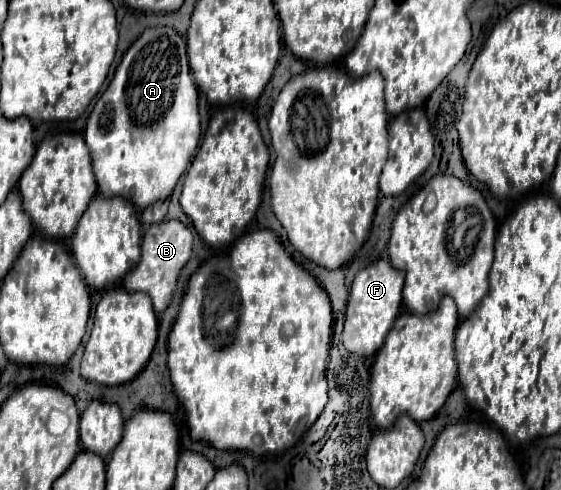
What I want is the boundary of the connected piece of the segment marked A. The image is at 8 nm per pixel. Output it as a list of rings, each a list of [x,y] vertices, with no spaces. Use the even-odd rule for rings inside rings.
[[[147,27],[125,51],[109,87],[95,103],[85,125],[85,143],[91,153],[99,193],[105,197],[125,197],[139,209],[167,199],[199,145],[201,117],[197,97],[199,93],[185,53],[185,37],[173,27]]]

